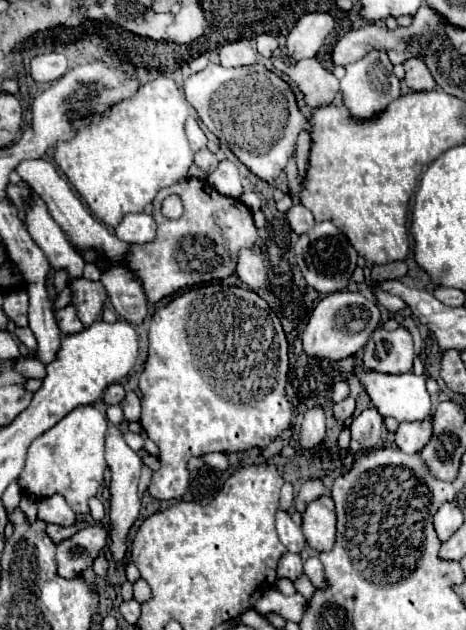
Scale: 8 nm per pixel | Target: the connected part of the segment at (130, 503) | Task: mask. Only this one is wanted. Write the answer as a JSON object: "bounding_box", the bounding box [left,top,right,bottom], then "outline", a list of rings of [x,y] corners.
{"bounding_box":[106,425,142,561],"outline":[[[110,425],[106,431],[106,463],[110,467],[110,493],[112,493],[112,507],[110,507],[110,523],[112,523],[112,557],[114,561],[124,561],[126,557],[126,535],[132,527],[132,523],[138,517],[140,511],[140,495],[138,495],[138,477],[140,477],[140,469],[142,469],[142,459],[138,457],[136,451],[132,451],[126,441],[122,431],[116,425]]]}

